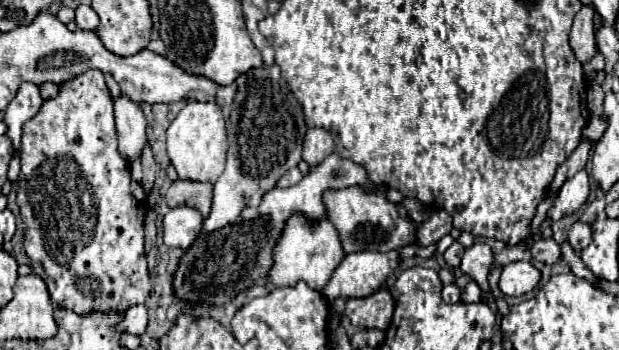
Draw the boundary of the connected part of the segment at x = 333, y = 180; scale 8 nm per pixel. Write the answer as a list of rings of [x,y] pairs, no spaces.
[[[333,152],[319,166],[311,168],[311,172],[297,186],[283,190],[273,188],[263,196],[259,206],[245,208],[237,222],[195,240],[195,244],[181,258],[181,264],[173,278],[177,296],[187,302],[225,304],[231,298],[243,294],[257,278],[267,276],[267,270],[273,264],[273,246],[293,210],[303,212],[307,218],[321,220],[325,216],[325,206],[321,200],[323,192],[327,188],[347,188],[355,184],[369,186],[365,168]]]

